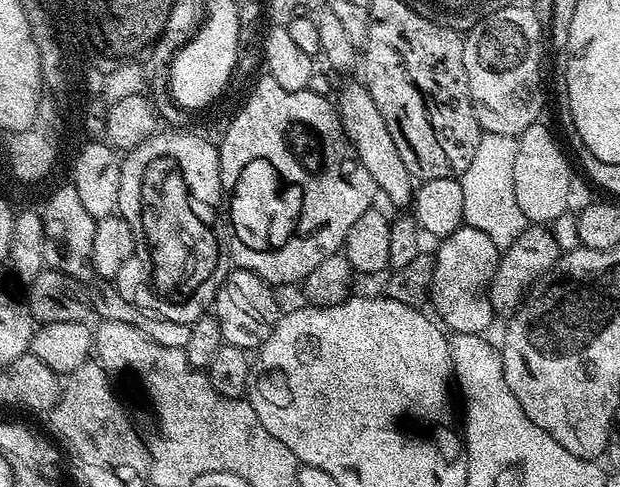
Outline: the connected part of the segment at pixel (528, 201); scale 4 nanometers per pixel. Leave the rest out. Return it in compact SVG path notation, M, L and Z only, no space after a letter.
M543 122L531 124L517 138L517 158L513 162L513 190L517 194L517 206L521 206L524 221L535 226L547 226L568 215L567 203L571 200L571 168L567 165L567 156L559 149L555 136L543 125Z

